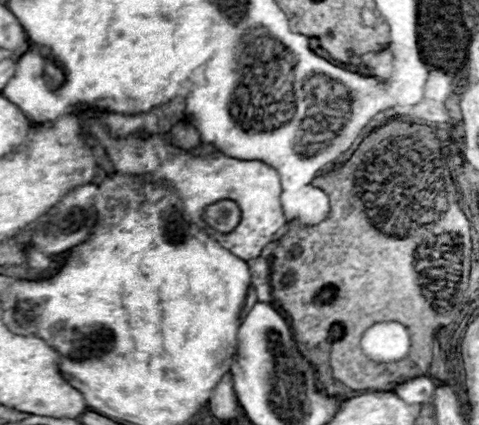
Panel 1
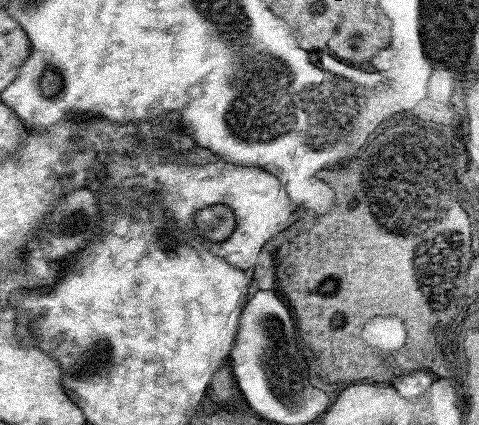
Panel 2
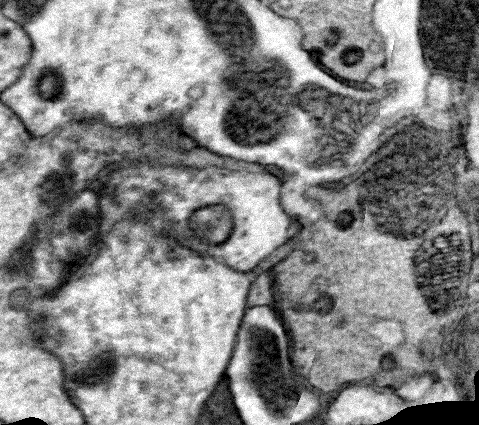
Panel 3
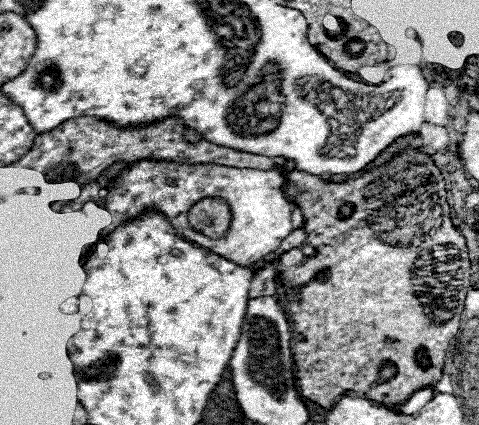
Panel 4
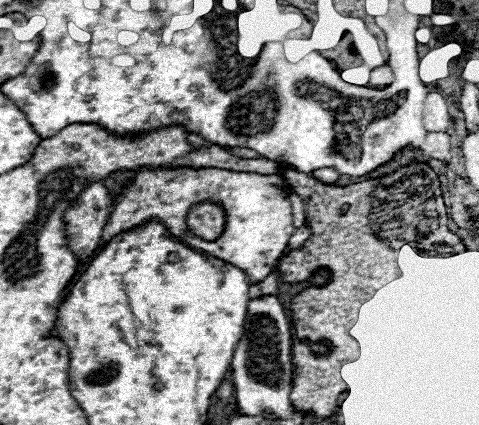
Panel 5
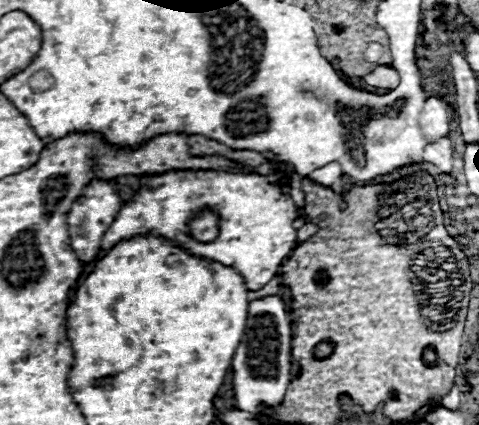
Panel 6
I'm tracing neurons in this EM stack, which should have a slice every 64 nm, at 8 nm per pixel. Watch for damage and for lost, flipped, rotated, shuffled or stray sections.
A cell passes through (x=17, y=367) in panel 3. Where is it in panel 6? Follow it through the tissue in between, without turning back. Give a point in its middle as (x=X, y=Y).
(x=11, y=299)

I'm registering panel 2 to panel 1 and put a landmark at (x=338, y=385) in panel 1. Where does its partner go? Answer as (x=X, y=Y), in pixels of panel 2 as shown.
(x=339, y=373)

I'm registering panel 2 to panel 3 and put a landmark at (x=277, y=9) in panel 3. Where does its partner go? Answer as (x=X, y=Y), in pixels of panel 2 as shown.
(x=276, y=9)

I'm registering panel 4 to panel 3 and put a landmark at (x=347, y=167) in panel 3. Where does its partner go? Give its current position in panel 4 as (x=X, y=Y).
(x=349, y=159)

